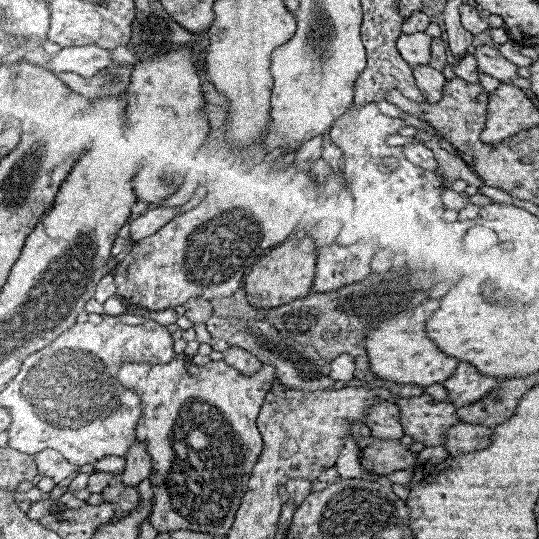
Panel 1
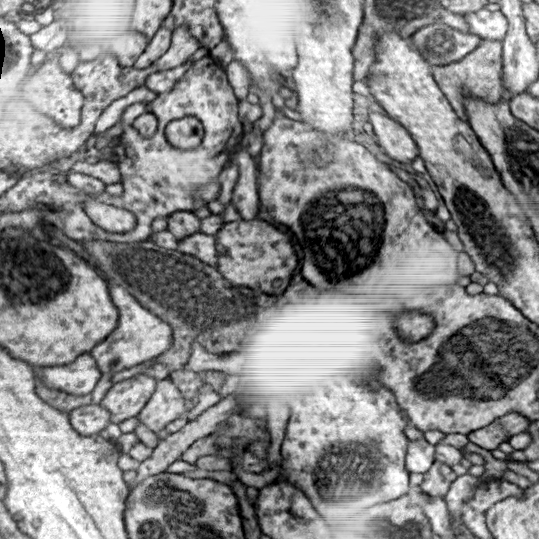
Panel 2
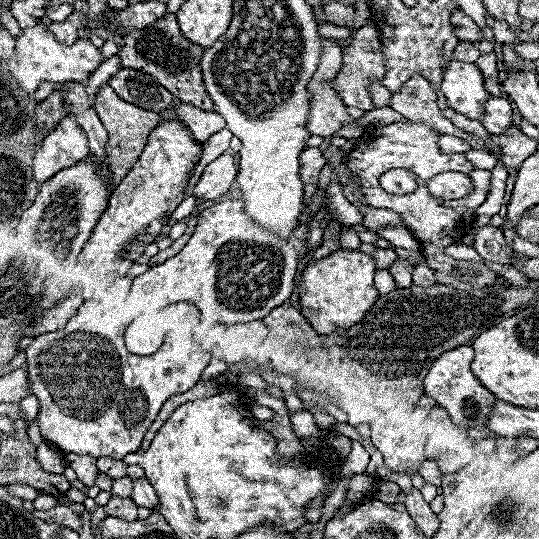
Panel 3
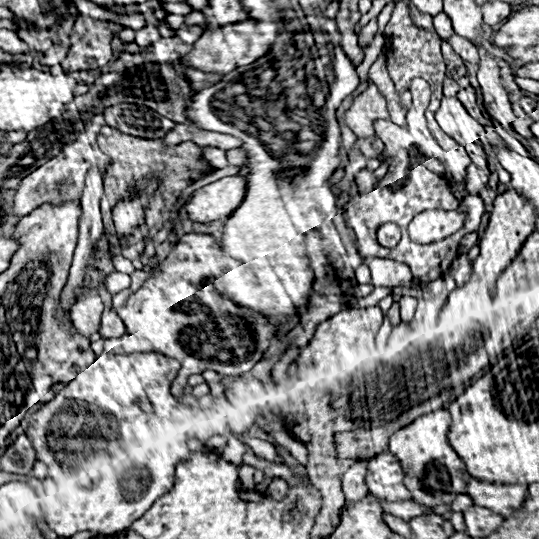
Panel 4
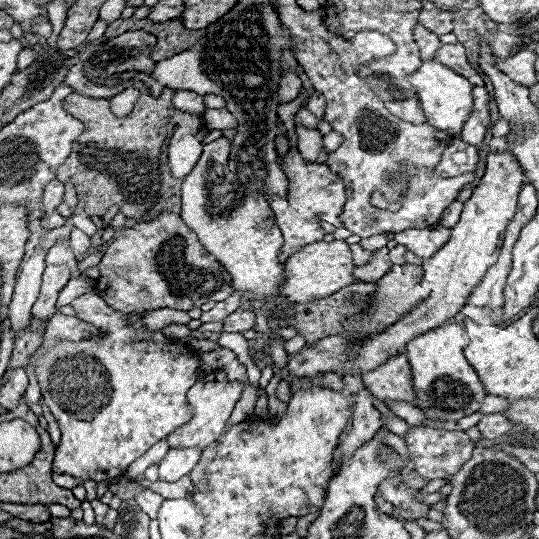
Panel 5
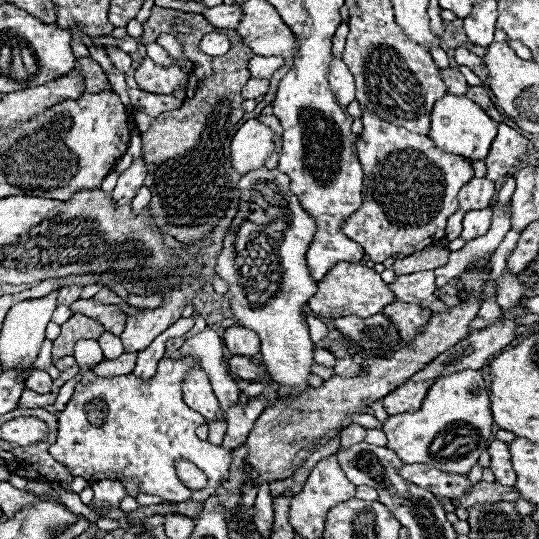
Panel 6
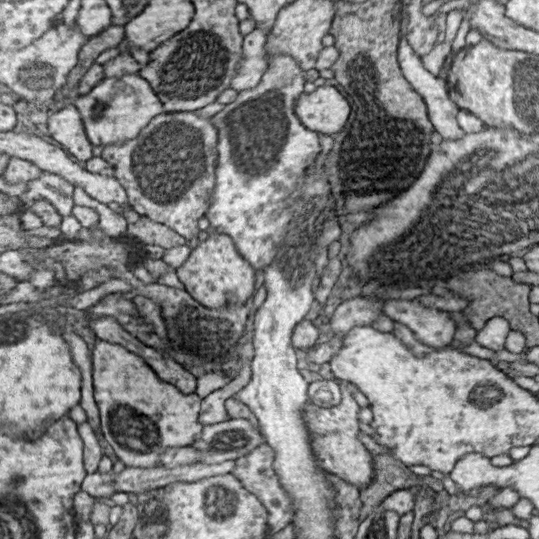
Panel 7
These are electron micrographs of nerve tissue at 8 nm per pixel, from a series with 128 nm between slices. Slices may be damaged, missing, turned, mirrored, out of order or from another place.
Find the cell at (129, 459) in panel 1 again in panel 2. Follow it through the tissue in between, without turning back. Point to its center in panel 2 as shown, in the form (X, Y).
(420, 454)

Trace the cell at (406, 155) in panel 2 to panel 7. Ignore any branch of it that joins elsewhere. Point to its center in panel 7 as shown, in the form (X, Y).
(325, 111)

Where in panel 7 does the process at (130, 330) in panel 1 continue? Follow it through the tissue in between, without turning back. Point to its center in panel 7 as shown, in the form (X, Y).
(435, 410)

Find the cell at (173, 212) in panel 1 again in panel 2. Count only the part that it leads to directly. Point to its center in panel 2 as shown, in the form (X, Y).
(430, 201)

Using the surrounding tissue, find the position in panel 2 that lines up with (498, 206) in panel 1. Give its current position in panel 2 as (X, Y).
(63, 169)

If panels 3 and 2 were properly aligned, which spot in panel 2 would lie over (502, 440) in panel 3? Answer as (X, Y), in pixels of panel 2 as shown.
(78, 398)

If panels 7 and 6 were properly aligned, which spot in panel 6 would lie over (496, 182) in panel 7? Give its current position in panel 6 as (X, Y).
(92, 226)

